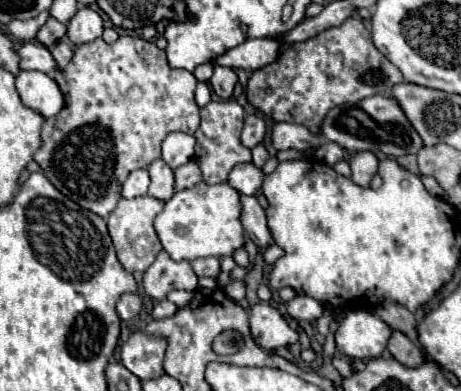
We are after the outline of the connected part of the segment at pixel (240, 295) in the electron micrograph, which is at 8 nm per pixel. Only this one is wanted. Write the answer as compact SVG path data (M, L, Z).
M233 280L225 288L226 295L232 300L241 301L245 298L244 281Z

